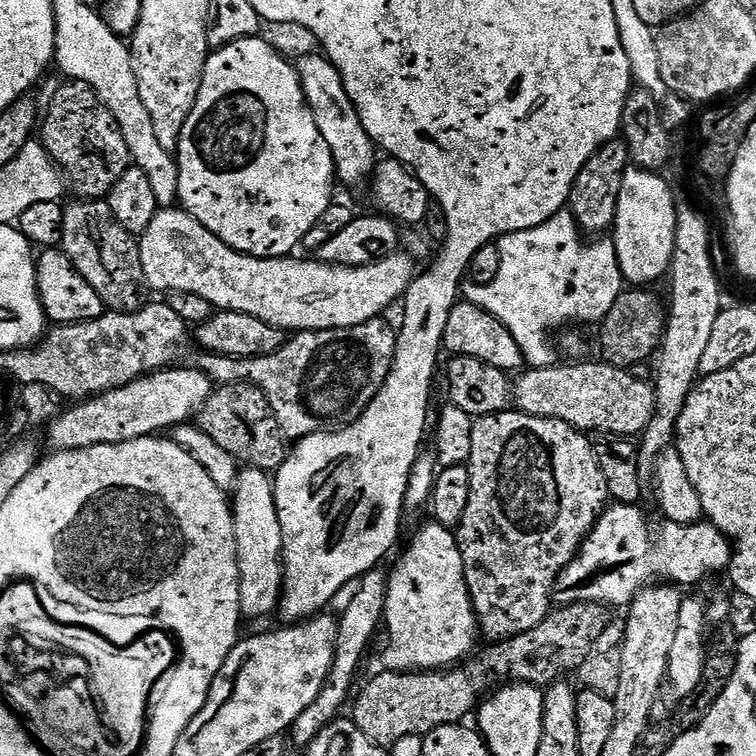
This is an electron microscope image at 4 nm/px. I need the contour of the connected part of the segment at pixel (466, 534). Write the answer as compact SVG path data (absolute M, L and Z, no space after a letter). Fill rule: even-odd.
M505 410L496 412L492 416L481 416L474 423L474 446L466 465L470 474L470 502L466 506L466 514L458 526L458 543L460 552L464 555L464 566L470 591L478 605L479 615L482 617L482 624L488 627L488 632L493 641L507 640L510 636L517 636L523 632L534 630L534 626L541 624L554 608L554 589L564 568L570 566L570 562L580 552L584 540L592 533L596 523L605 508L609 507L610 497L606 484L606 474L602 474L600 459L596 453L594 444L591 444L589 437L577 428L572 428L561 420L551 420L541 416L531 416L519 410Z

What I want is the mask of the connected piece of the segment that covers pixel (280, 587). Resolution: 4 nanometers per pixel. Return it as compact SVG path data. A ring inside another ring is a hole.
M248 466L236 484L236 500L231 501L236 518L237 540L241 548L241 595L245 609L268 616L279 609L284 599L285 543L284 526L276 505L276 485L265 469Z

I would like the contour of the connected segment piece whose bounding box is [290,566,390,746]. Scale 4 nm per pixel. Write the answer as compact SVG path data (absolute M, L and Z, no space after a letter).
M377 566L363 576L362 591L355 597L354 602L339 615L340 638L336 643L336 661L332 667L332 673L328 676L328 682L322 694L318 696L296 719L290 729L290 736L301 746L312 743L312 739L320 733L327 724L332 723L341 715L344 703L353 695L352 683L356 680L356 671L368 652L368 643L376 636L376 631L381 631L384 611L387 610L389 573L383 572L383 567Z

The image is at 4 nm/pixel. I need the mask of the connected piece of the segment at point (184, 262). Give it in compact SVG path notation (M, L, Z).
M164 206L156 213L154 222L139 237L140 257L145 281L162 291L196 293L212 303L213 309L254 314L266 322L283 328L289 333L317 332L346 326L362 326L362 322L377 319L392 303L403 297L418 275L418 267L404 250L397 250L393 256L382 258L373 264L337 264L319 258L299 260L299 255L248 256L230 247L218 238L198 218L185 212L180 206Z

